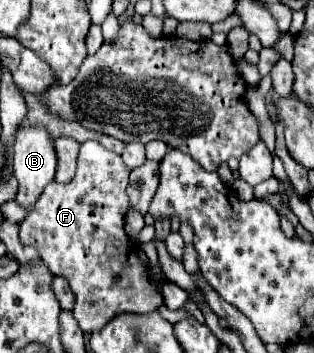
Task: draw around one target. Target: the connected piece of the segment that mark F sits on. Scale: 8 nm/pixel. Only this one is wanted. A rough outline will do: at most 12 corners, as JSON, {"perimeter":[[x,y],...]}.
{"perimeter":[[98,140],[20,242],[70,282],[86,334],[164,306],[128,260],[128,176]]}

